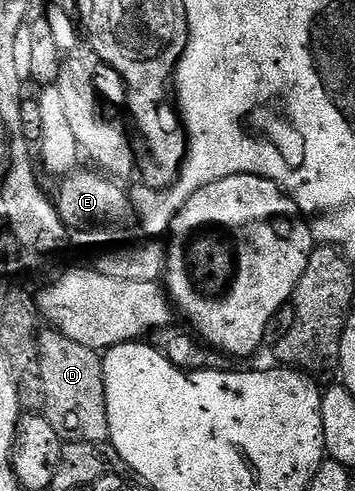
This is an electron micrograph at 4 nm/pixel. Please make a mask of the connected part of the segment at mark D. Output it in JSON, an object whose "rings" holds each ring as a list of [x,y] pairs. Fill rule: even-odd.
{"rings":[[[55,330],[38,336],[42,380],[48,401],[42,411],[58,430],[61,441],[104,444],[108,440],[108,411],[104,393],[104,365],[97,349],[78,346]]]}

